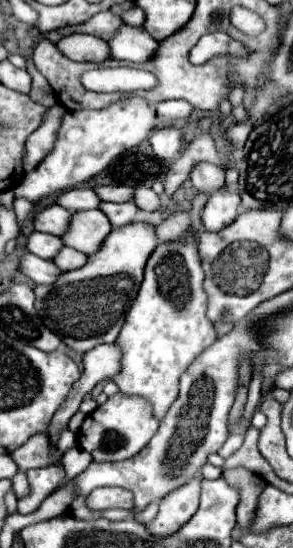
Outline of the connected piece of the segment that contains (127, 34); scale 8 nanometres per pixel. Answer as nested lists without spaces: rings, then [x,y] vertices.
[[[123,24],[113,40],[109,40],[111,56],[117,60],[131,60],[137,64],[149,62],[159,48],[159,42],[145,32],[145,28],[135,28]]]

